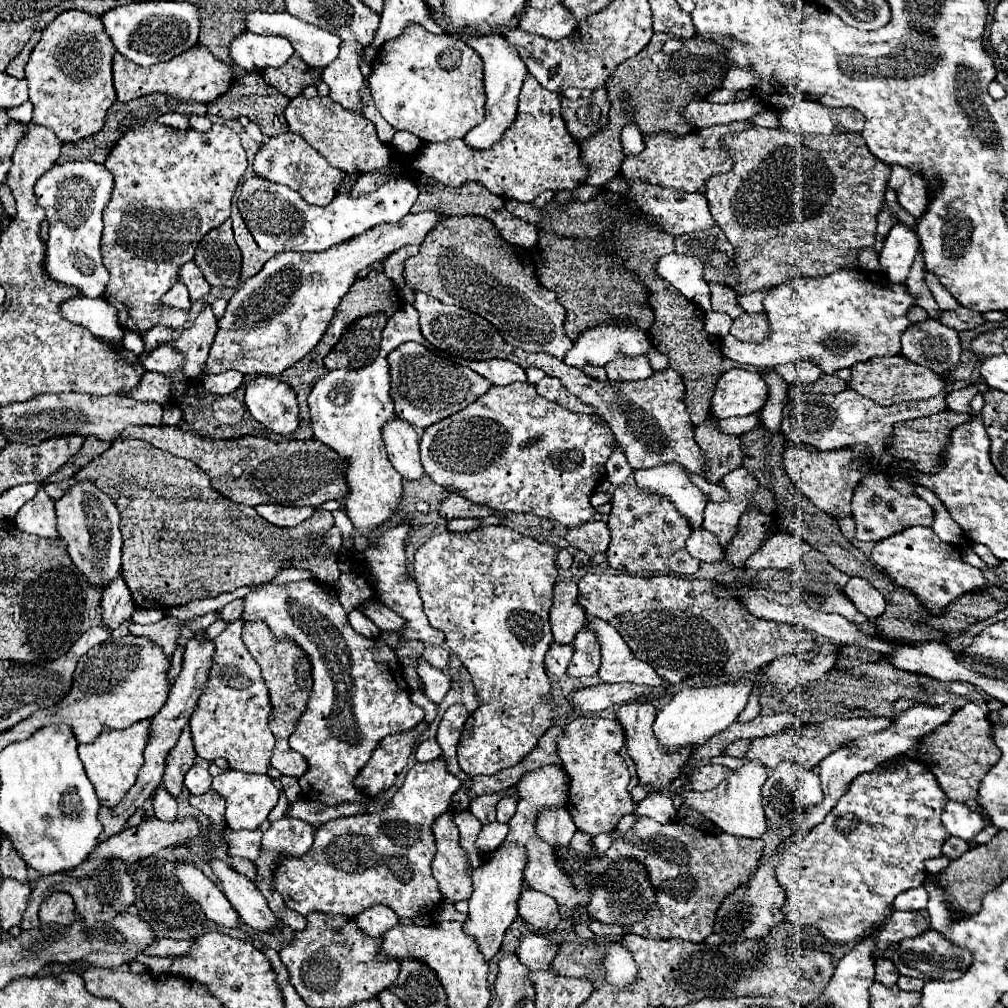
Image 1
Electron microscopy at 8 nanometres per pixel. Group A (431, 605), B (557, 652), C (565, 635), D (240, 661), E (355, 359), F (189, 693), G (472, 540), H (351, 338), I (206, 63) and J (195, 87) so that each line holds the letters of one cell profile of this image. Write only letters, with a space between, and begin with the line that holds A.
A G
B
C
D
E H
F
I J

